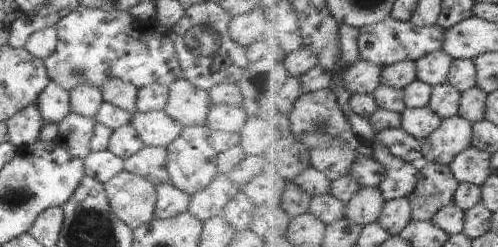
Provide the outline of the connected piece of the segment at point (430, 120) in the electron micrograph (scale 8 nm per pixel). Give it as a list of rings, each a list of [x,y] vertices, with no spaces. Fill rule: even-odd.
[[[428,106],[425,108],[406,108],[403,112],[403,128],[416,136],[422,144],[442,125],[443,117]]]

